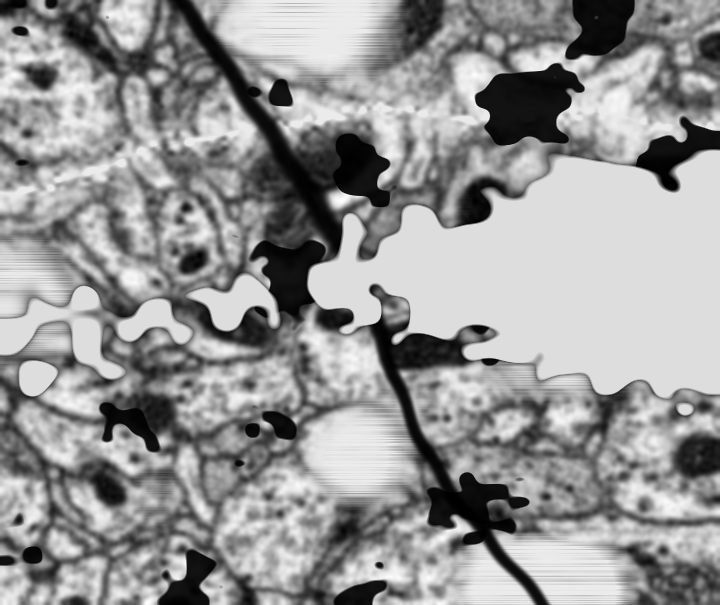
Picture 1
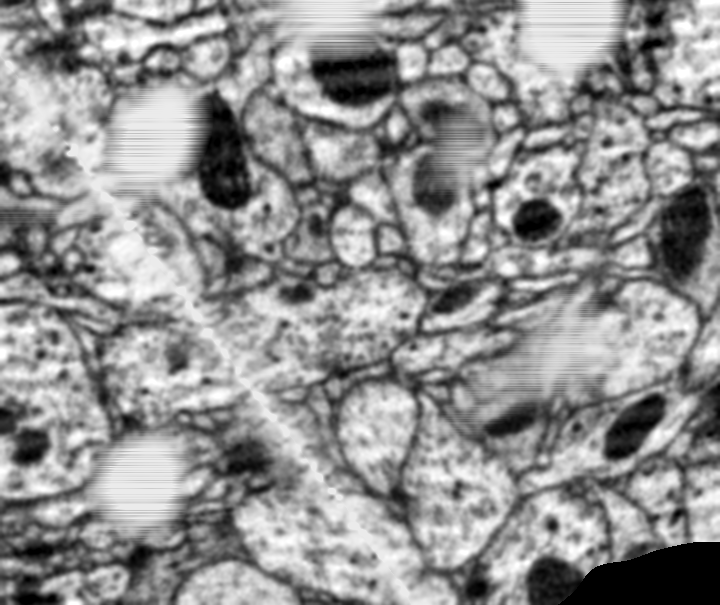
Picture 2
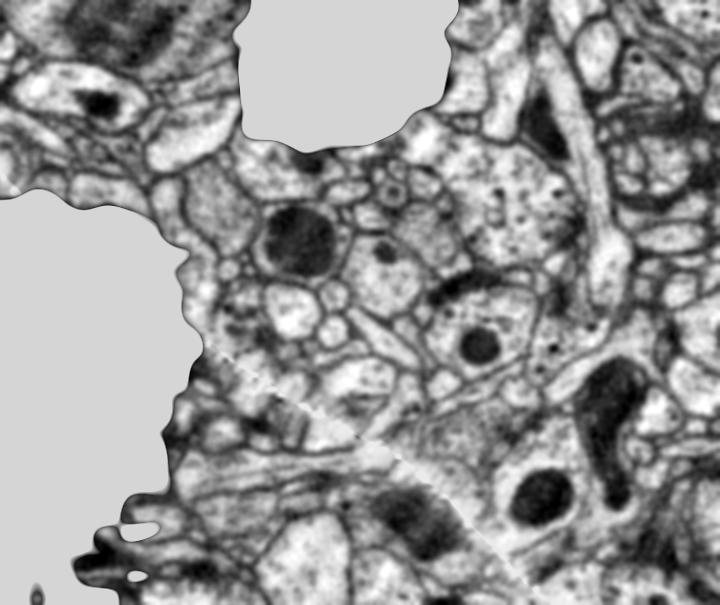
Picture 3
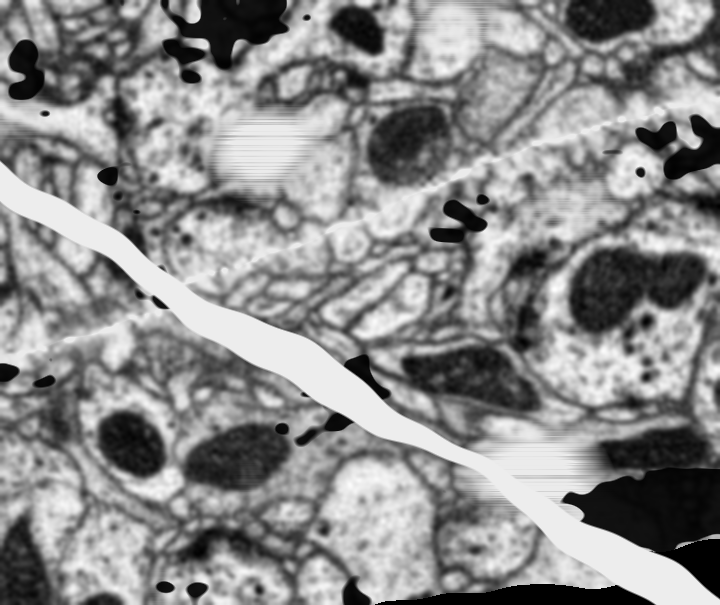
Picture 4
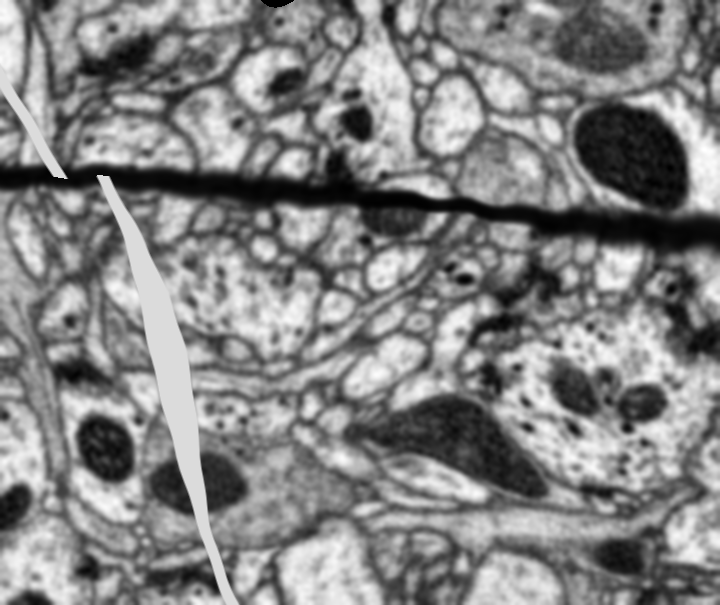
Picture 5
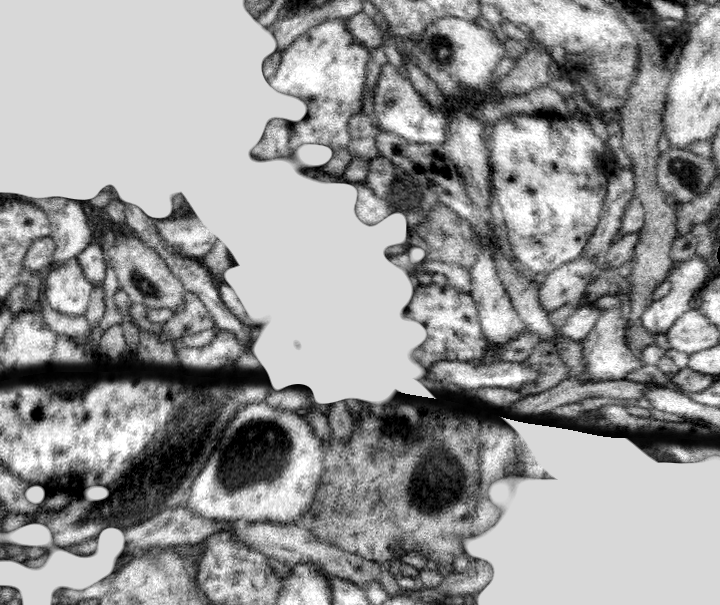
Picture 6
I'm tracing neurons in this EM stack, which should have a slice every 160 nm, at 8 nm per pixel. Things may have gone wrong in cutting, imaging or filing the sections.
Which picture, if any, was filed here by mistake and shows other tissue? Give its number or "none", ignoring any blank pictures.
none

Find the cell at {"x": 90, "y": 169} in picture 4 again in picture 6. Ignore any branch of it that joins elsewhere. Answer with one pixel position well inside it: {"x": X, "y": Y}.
{"x": 609, "y": 361}

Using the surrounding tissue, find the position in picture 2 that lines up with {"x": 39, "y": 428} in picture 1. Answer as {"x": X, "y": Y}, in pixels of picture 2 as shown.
{"x": 700, "y": 369}

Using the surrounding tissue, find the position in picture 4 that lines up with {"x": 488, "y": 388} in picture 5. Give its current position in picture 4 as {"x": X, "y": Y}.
{"x": 520, "y": 327}

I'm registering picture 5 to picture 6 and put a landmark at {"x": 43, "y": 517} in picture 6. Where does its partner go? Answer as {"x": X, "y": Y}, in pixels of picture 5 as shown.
{"x": 627, "y": 506}

